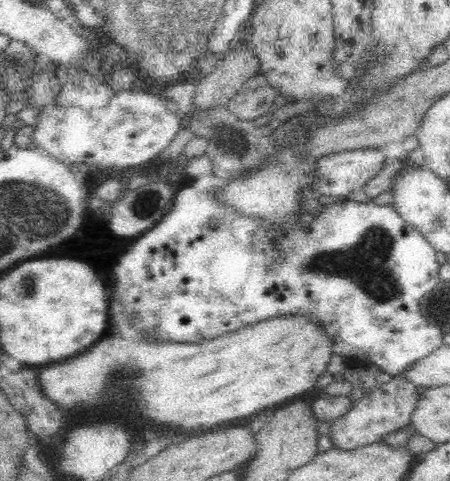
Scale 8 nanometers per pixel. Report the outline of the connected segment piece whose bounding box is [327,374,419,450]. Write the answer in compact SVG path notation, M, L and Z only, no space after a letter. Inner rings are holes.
M396 375L383 384L377 385L370 394L358 399L340 418L331 421L328 436L333 448L352 450L385 440L388 433L411 424L410 417L416 408L419 395L413 382Z

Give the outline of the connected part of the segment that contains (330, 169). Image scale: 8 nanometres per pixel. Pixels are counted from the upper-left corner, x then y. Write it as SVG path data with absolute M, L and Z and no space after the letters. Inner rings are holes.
M356 148L320 157L315 162L316 182L311 186L312 193L316 197L322 195L345 198L348 194L358 191L368 180L372 180L382 170L386 159L381 148L364 148L364 150Z

